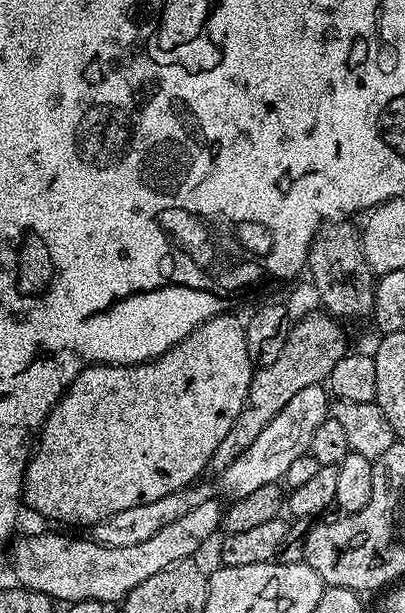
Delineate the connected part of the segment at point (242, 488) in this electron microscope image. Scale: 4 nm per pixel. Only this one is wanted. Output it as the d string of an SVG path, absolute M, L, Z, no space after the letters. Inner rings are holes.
M323 385L302 388L302 392L297 392L290 404L262 428L262 433L258 435L258 440L219 474L220 490L224 494L229 494L229 499L235 500L246 496L250 492L262 488L271 482L279 483L284 477L286 468L290 468L290 463L298 460L298 456L307 454L310 451L310 440L314 440L314 432L318 424L322 424L324 418L330 414L330 394Z

